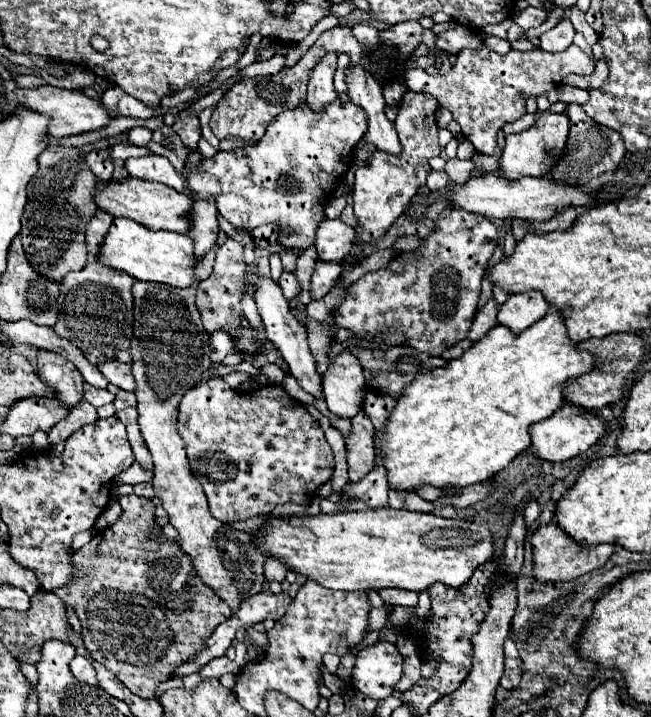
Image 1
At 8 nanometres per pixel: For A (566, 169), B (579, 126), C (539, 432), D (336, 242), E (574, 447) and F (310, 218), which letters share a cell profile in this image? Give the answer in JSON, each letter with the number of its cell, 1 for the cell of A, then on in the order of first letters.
{"A":1,"B":1,"C":2,"D":3,"E":2,"F":4}

